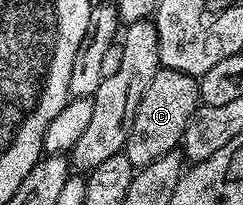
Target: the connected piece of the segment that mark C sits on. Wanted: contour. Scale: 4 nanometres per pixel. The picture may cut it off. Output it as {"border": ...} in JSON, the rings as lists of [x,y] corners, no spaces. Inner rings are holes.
{"border":[[[168,69],[157,70],[155,77],[151,77],[151,85],[147,85],[147,93],[143,93],[139,101],[127,133],[123,153],[133,168],[146,167],[151,161],[159,161],[159,157],[174,154],[200,103],[201,89],[194,76]]]}

